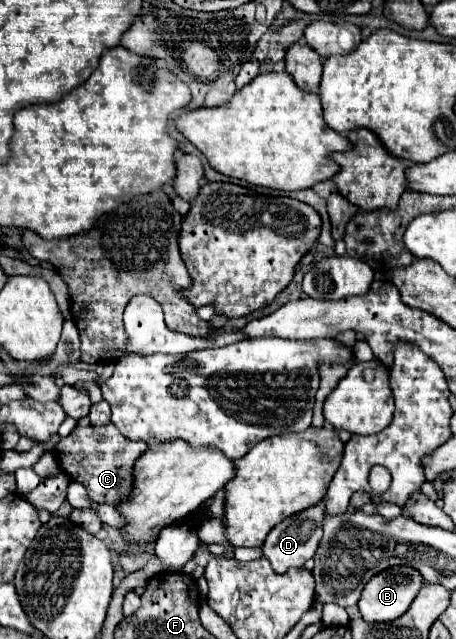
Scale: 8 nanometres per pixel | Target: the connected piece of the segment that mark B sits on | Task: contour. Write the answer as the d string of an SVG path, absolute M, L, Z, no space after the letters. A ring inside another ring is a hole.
M394 566L384 572L378 572L364 586L362 596L358 600L358 610L366 622L392 622L392 620L400 618L406 612L406 608L410 608L410 604L418 596L418 590L422 588L422 584L424 584L422 574L410 566Z

